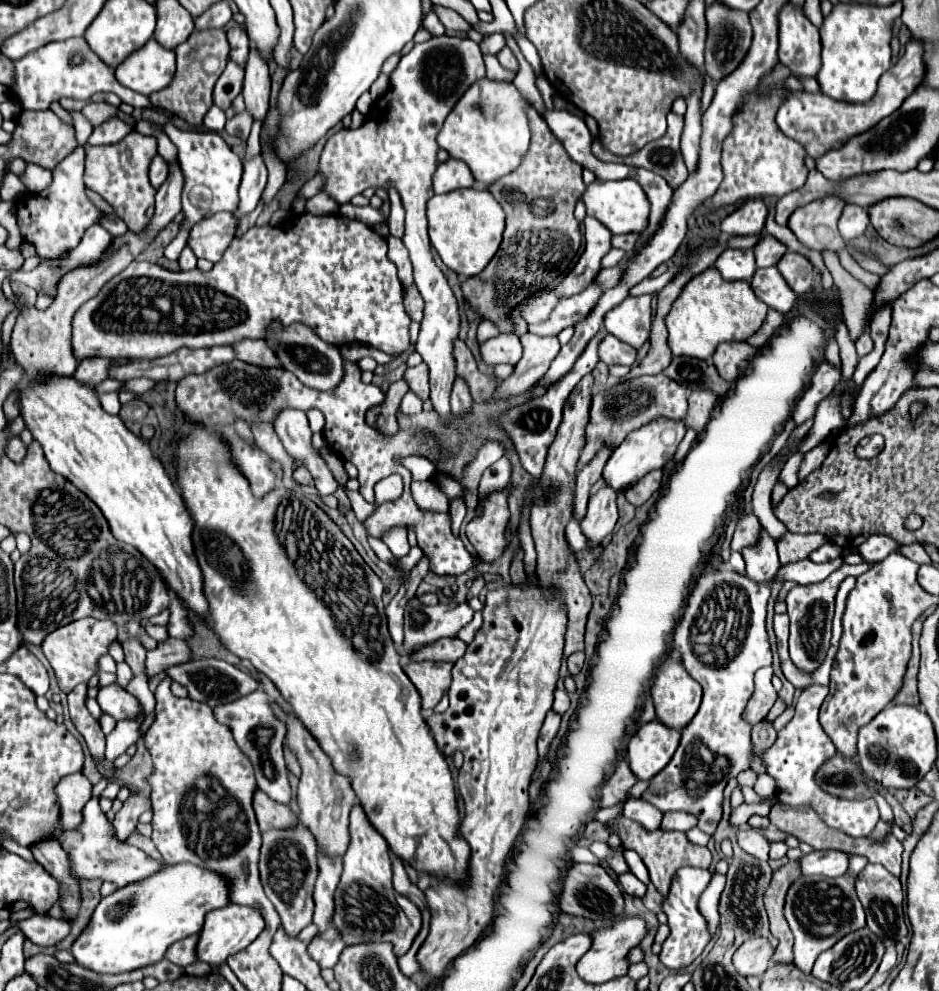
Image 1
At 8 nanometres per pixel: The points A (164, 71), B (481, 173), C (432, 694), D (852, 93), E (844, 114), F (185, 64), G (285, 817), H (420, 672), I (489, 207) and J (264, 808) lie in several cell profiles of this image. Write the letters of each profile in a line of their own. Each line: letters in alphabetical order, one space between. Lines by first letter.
A
B
C H
D
E
F
G J
I

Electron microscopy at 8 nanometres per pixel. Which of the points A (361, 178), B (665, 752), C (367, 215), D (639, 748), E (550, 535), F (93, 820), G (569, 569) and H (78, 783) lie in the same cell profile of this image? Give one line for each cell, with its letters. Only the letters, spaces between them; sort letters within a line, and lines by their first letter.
A
B D
C
E G
F
H

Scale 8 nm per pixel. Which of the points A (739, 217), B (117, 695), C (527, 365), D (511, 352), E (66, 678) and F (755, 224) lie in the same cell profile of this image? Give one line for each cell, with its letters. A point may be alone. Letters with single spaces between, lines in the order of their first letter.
A F
B
C
D
E

